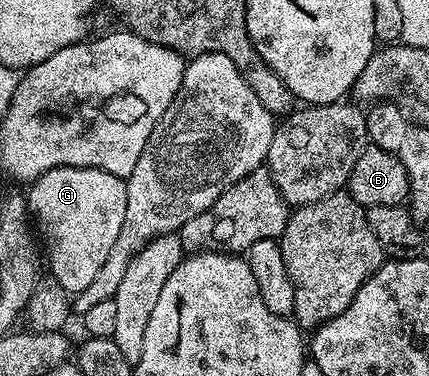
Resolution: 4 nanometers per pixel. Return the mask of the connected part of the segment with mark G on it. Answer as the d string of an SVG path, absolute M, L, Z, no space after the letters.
M64 165L39 175L31 182L28 189L27 212L43 242L48 272L55 279L59 279L59 283L63 283L63 287L70 295L79 294L95 279L99 267L103 267L107 255L111 255L111 247L115 244L119 230L123 228L123 219L127 215L125 181L102 169Z

